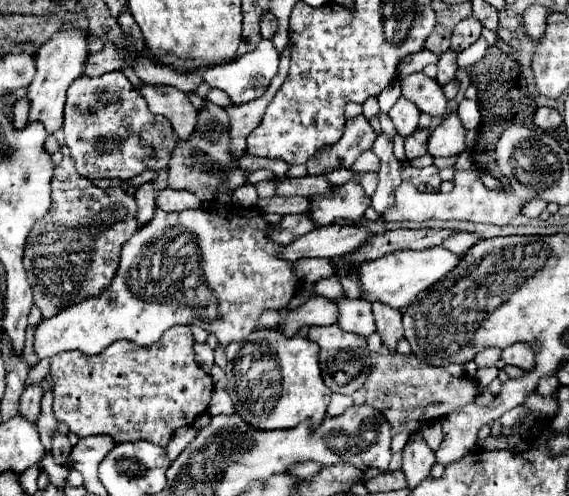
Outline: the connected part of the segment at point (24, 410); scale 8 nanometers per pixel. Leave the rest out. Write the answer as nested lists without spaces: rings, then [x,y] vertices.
[[[37,385],[27,387],[19,401],[19,415],[31,423],[37,423],[37,419],[41,415],[41,397],[43,397],[41,387],[37,387]]]

